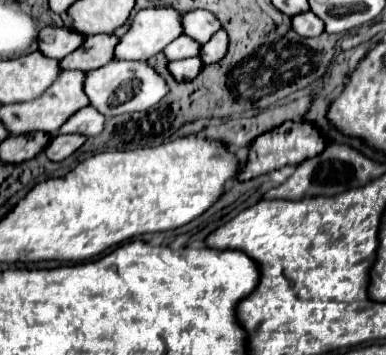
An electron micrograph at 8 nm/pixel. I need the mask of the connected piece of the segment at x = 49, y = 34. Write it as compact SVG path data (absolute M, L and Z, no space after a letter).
M41 28L39 36L37 36L37 50L41 50L41 54L45 54L47 58L65 58L67 54L71 54L85 38L69 28Z

